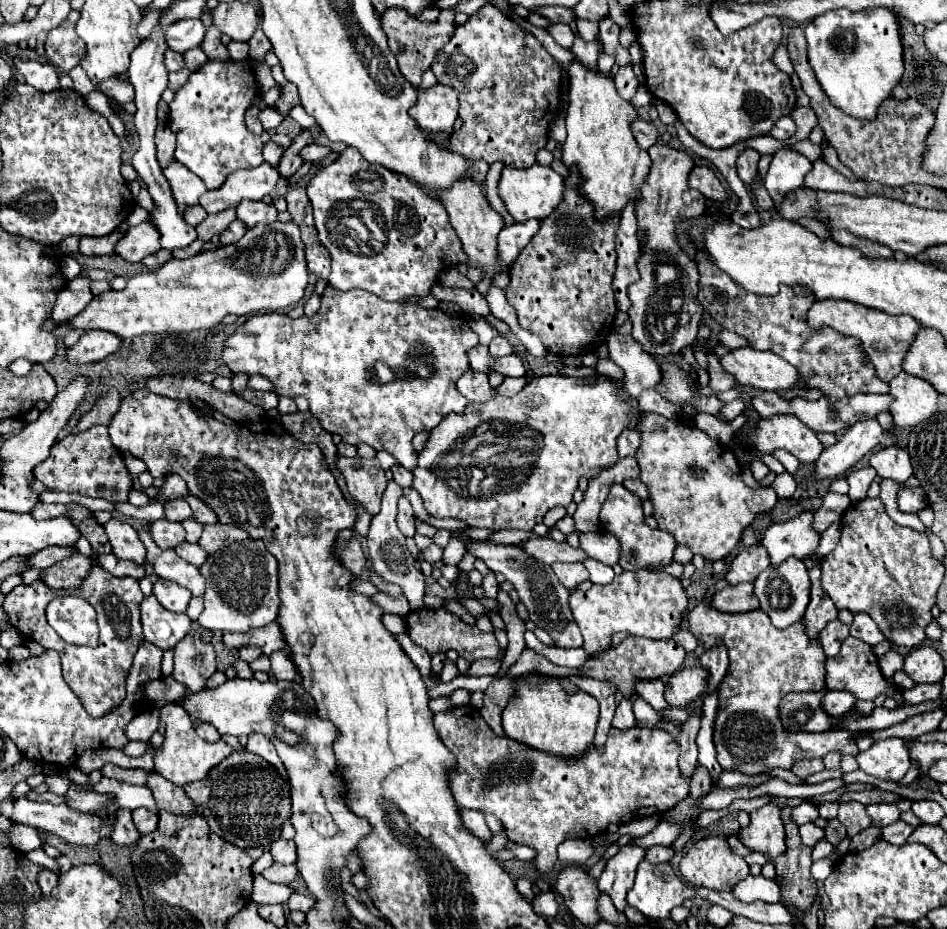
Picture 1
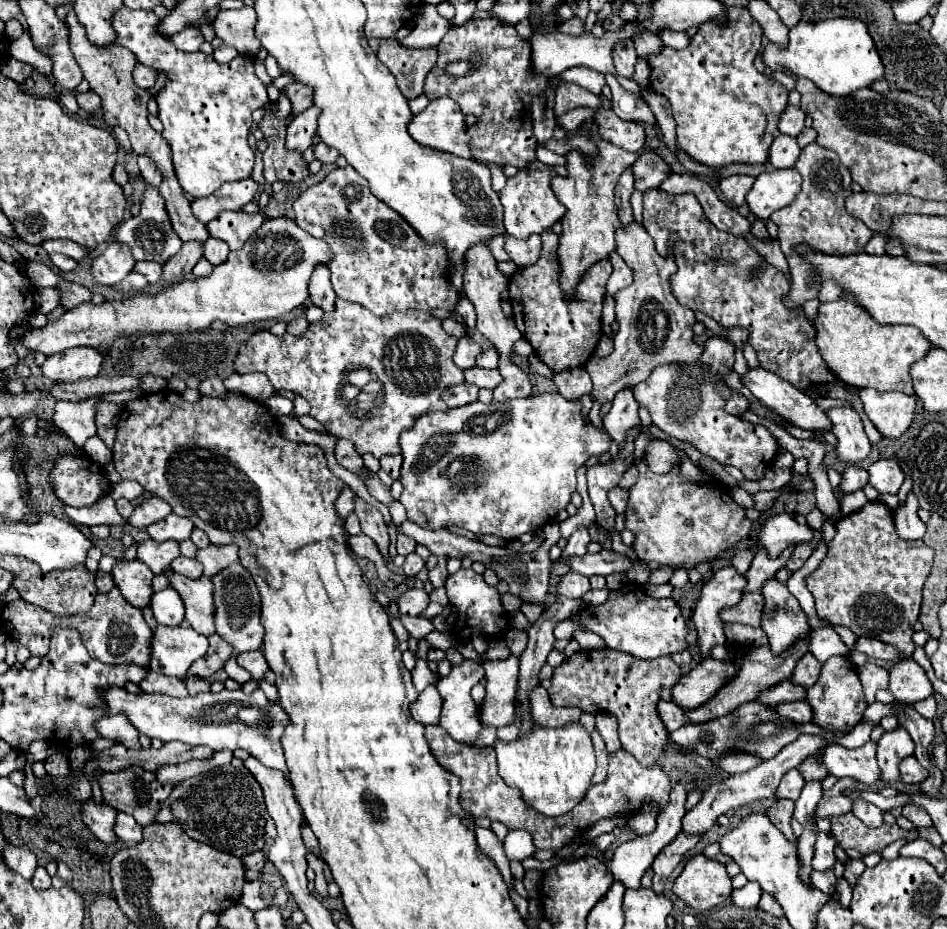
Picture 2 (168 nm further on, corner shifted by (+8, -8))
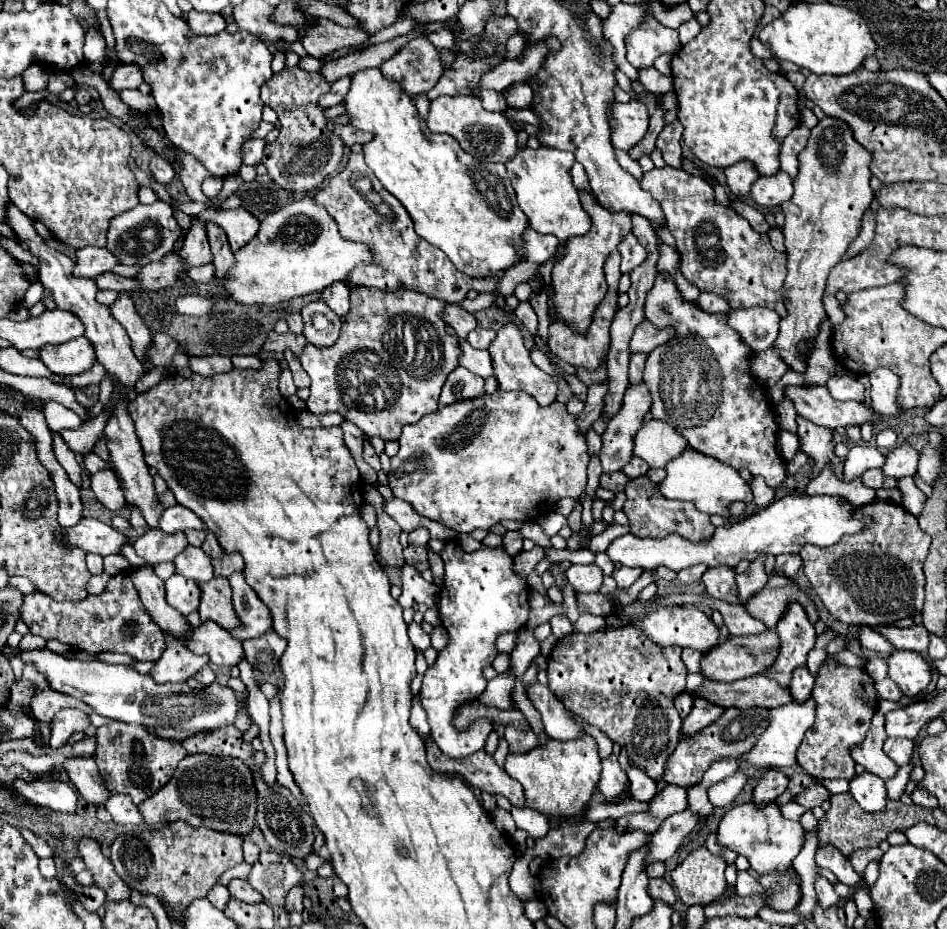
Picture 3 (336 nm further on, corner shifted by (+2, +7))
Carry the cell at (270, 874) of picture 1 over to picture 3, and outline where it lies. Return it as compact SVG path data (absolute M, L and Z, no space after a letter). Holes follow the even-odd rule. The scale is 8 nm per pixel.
M242 862L242 864L239 864L238 866L235 866L234 868L231 868L230 870L227 870L222 874L222 876L219 878L218 883L222 884L224 886L228 886L230 880L232 878L248 878L248 875L252 869L252 865Z

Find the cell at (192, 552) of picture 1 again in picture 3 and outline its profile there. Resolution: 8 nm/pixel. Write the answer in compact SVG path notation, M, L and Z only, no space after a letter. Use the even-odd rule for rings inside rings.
M186 546L186 550L176 556L174 564L176 564L176 572L182 574L184 578L196 582L208 582L214 578L210 558L206 556L206 552L202 552L202 548Z

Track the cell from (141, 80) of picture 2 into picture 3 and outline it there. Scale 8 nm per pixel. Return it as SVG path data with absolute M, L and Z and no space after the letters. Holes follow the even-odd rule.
M118 64L114 74L112 74L112 88L122 90L122 88L138 88L142 84L142 70L138 64Z

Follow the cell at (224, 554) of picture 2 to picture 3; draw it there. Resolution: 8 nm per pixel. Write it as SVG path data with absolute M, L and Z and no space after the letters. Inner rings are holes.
M224 552L222 560L212 560L212 566L214 566L214 576L228 578L230 572L242 570L244 562L242 562L242 556L238 556L238 552L234 552L234 556L226 556L226 552Z

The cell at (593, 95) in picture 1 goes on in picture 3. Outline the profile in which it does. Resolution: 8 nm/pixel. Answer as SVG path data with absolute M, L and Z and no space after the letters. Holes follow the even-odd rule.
M578 190L578 192L580 192L582 206L586 208L592 220L592 228L588 234L572 236L570 240L564 242L564 256L562 260L556 262L552 270L552 286L554 286L554 300L562 318L568 324L572 324L578 332L586 332L586 328L590 326L592 312L596 310L598 302L604 298L608 290L604 280L604 270L602 270L604 260L608 258L610 252L616 250L618 242L632 230L632 224L630 224L630 214L610 212L602 208L600 204L596 204L596 198L590 192L584 192L584 190Z

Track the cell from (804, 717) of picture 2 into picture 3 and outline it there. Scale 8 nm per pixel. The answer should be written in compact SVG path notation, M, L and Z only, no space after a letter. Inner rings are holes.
M764 674L728 682L728 684L704 680L704 684L694 694L714 704L720 704L724 708L730 708L730 706L778 708L790 702L790 688L778 688L778 684L774 684L774 680L768 680Z

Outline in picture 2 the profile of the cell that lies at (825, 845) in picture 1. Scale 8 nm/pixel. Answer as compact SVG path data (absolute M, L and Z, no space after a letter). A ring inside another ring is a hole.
M812 871L812 883L816 889L820 889L826 895L832 895L836 891L836 877L832 871L824 871L824 873Z

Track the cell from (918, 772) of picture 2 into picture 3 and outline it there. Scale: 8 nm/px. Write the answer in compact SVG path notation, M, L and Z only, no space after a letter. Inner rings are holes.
M888 738L884 742L884 752L898 764L898 766L906 766L912 762L912 754L914 754L914 740L906 740L906 738Z

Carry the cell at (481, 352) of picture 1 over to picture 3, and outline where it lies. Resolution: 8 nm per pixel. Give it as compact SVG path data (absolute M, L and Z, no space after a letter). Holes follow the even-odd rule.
M448 304L442 318L448 318L460 340L466 340L466 336L478 326L476 318L470 312L464 312L458 304Z

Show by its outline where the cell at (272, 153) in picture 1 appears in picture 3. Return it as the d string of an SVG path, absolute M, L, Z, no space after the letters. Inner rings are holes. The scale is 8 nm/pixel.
M284 68L280 74L274 74L270 84L262 86L262 100L266 106L270 106L280 120L280 136L266 144L262 164L268 168L270 178L280 184L286 190L302 192L312 190L326 176L330 176L340 160L344 144L342 140L336 142L336 136L326 130L326 118L324 110L318 106L318 100L322 94L326 94L330 88L328 82L320 78L318 72L306 72L302 68Z

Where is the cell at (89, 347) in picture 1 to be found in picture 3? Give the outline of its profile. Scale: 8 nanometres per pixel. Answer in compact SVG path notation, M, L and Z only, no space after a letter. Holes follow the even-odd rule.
M82 336L66 344L46 344L46 348L40 348L40 360L54 374L80 374L94 366L96 356L90 340Z

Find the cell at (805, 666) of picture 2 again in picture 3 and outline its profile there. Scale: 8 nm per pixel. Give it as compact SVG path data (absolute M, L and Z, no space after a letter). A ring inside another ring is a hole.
M802 666L802 668L794 670L792 682L790 682L790 692L792 692L796 702L808 700L810 692L812 692L812 686L814 686L814 676L810 674L808 666Z

